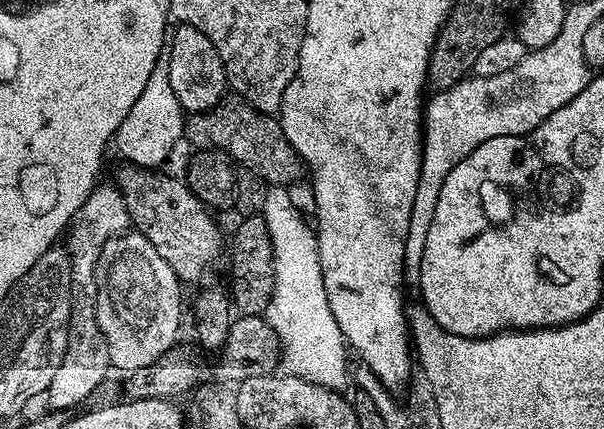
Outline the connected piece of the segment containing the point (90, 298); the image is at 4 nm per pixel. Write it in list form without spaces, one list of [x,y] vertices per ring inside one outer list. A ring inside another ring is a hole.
[[[99,182],[94,192],[76,209],[70,218],[70,225],[64,235],[64,246],[70,254],[70,268],[72,269],[72,309],[70,310],[70,332],[68,333],[68,349],[64,349],[64,361],[60,361],[60,369],[56,369],[52,376],[52,385],[48,385],[46,396],[49,399],[50,411],[54,413],[69,412],[69,407],[81,408],[86,398],[106,379],[106,374],[112,371],[108,357],[108,341],[104,341],[104,333],[98,324],[98,260],[102,257],[102,250],[109,239],[125,232],[131,226],[130,214],[121,190],[113,182]]]

